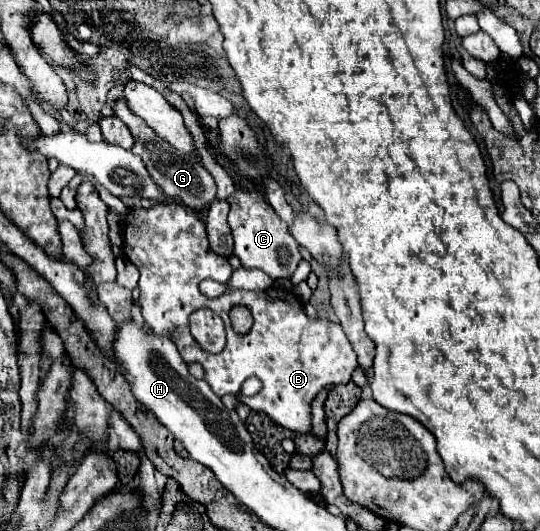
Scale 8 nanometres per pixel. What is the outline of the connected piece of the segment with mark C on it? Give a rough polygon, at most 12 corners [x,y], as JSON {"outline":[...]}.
{"outline":[[264,192],[228,198],[242,268],[290,278],[298,244]]}

